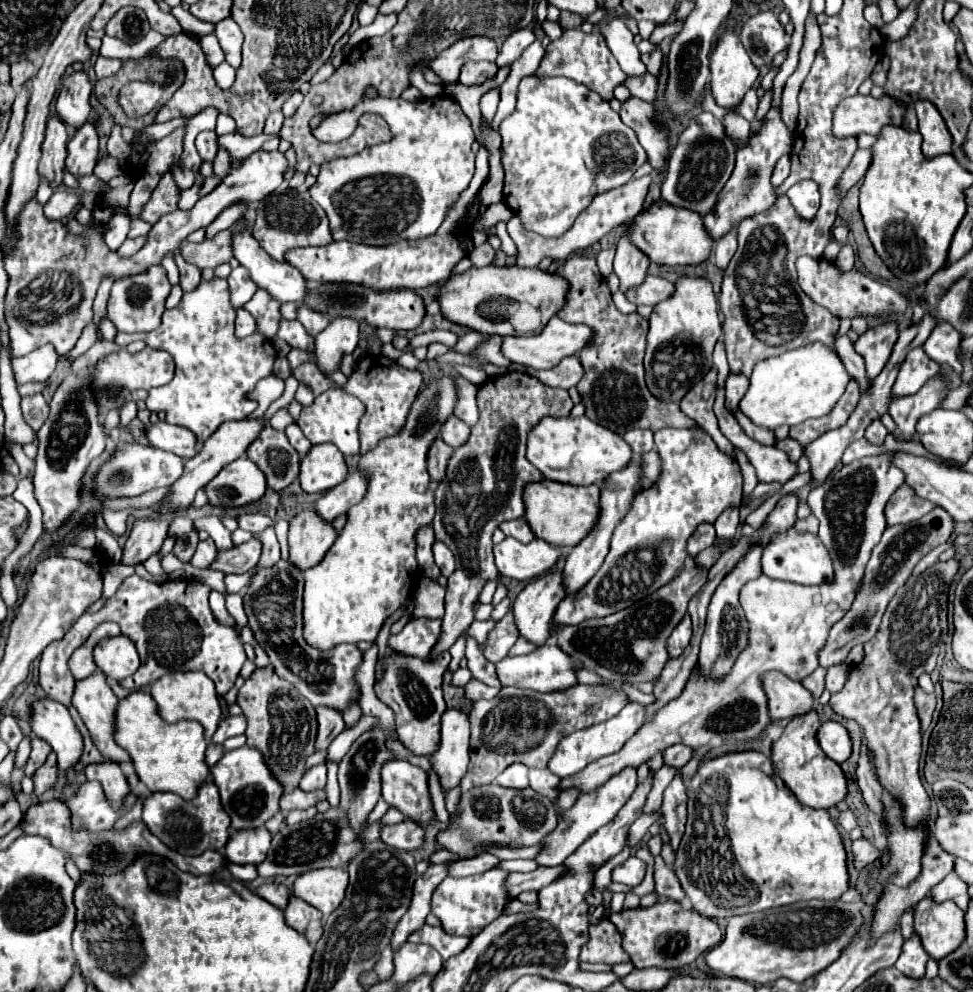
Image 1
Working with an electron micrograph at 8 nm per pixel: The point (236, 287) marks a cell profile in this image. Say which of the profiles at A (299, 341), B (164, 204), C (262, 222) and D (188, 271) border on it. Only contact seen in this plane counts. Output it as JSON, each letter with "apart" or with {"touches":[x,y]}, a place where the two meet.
{"A":"apart","B":"apart","C":"apart","D":"apart"}

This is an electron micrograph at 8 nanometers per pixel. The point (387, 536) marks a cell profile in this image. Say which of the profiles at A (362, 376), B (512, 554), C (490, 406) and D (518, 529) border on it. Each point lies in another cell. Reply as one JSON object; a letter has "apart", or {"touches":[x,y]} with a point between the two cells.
{"A":{"touches":[399,430]},"B":"apart","C":{"touches":[434,502]},"D":"apart"}

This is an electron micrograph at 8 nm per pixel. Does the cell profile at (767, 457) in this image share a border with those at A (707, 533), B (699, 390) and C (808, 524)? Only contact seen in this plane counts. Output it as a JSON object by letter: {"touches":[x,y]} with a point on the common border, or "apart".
{"A":"apart","B":{"touches":[717,420]},"C":"apart"}

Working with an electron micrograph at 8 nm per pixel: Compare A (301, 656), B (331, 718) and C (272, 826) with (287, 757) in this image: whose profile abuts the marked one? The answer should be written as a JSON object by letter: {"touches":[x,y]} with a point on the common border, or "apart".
{"A":{"touches":[291,684]},"B":{"touches":[317,728]},"C":"apart"}

